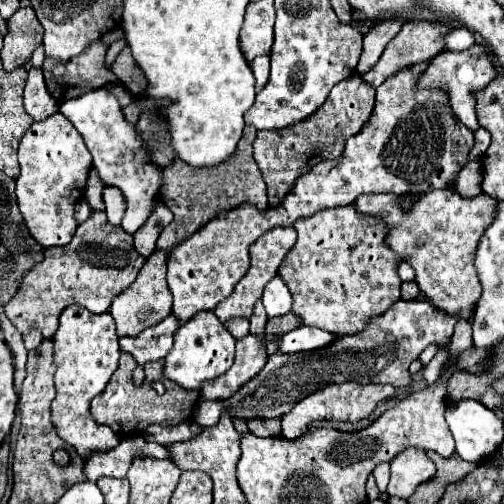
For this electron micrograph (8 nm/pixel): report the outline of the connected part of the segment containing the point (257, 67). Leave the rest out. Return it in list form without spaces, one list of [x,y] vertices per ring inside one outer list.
[[[258,56],[258,58],[254,58],[254,62],[250,66],[256,76],[256,92],[260,92],[266,86],[268,76],[270,76],[270,56]]]

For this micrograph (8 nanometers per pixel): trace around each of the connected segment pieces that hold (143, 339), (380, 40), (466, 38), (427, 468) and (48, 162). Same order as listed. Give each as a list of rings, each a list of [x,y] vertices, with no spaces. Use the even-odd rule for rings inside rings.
[[[170,314],[160,324],[142,330],[134,338],[120,338],[120,348],[124,352],[130,352],[138,364],[146,364],[152,360],[164,358],[172,348],[172,336],[178,328],[178,320]]]
[[[392,18],[392,20],[380,20],[376,22],[368,34],[364,36],[364,50],[362,50],[362,56],[360,56],[360,62],[358,62],[358,72],[364,74],[368,68],[372,68],[380,54],[384,52],[384,46],[398,34],[400,26],[404,24],[406,20],[404,18]]]
[[[452,28],[446,34],[442,34],[442,48],[450,52],[466,50],[474,44],[474,36],[468,28]]]
[[[404,450],[390,462],[390,484],[388,494],[398,498],[410,498],[418,484],[426,482],[434,474],[434,464],[424,450]]]
[[[56,112],[26,130],[20,140],[18,162],[22,174],[16,180],[16,198],[32,238],[42,248],[68,244],[78,226],[74,220],[74,204],[84,196],[86,178],[92,168],[90,152],[82,136],[70,126],[70,120],[62,112]]]

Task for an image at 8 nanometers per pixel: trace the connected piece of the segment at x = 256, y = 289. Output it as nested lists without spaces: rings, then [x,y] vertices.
[[[278,226],[278,228],[268,230],[266,234],[262,234],[262,236],[254,242],[254,246],[250,246],[250,258],[252,258],[252,262],[250,262],[248,272],[246,272],[244,278],[236,284],[234,292],[232,292],[228,298],[224,298],[224,300],[216,306],[216,310],[214,310],[214,314],[220,318],[220,322],[226,324],[226,322],[230,322],[230,320],[234,320],[234,318],[250,318],[250,314],[252,314],[252,310],[254,310],[254,302],[258,302],[258,300],[262,298],[262,290],[264,290],[266,282],[268,282],[274,274],[278,274],[278,266],[280,266],[280,262],[284,260],[284,256],[288,254],[288,250],[294,246],[294,242],[296,242],[296,230],[294,230],[292,226]]]

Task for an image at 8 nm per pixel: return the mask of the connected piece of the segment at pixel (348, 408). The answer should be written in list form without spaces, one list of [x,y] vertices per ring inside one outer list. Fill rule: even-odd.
[[[344,382],[344,384],[332,384],[326,386],[310,396],[306,396],[304,400],[300,400],[286,416],[282,416],[282,436],[284,438],[298,438],[298,434],[302,434],[310,422],[314,420],[359,420],[370,416],[370,412],[376,408],[376,404],[380,400],[392,398],[394,396],[394,386],[380,386],[380,384],[358,384],[358,382]]]

